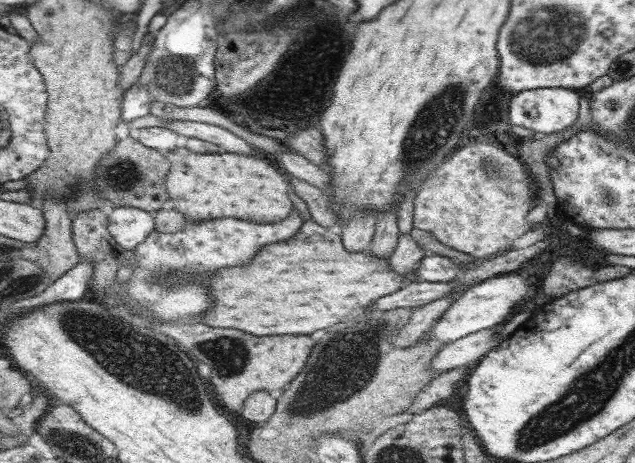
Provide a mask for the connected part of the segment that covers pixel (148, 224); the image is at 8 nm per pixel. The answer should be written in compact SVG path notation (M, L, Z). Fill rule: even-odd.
M123 206L109 211L109 232L124 252L133 250L155 232L155 217L141 208Z

